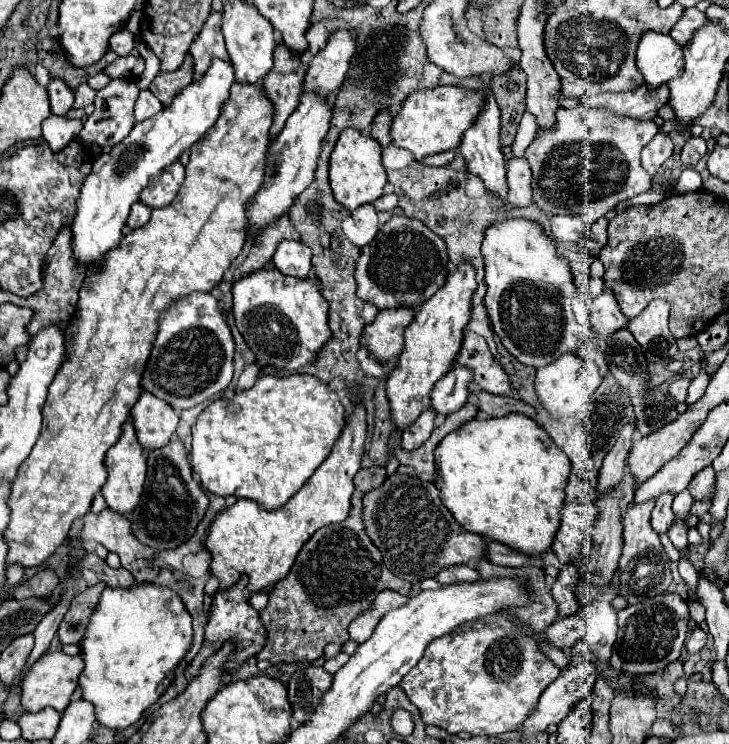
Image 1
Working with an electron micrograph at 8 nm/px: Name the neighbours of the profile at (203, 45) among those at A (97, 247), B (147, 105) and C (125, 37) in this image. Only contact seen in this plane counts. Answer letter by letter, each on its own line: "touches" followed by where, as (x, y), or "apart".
A: touches (210, 65)
B: apart
C: apart

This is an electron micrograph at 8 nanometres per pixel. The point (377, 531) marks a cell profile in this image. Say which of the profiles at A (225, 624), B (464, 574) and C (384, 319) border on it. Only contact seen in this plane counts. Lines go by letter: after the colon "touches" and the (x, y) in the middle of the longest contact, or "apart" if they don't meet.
A: apart
B: touches (453, 566)
C: apart

